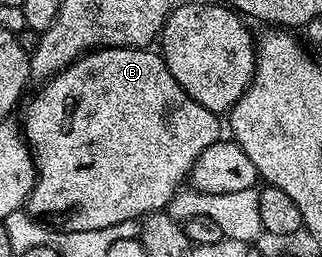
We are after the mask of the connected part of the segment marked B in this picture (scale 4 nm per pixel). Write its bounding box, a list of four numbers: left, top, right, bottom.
[22,47,222,232]

